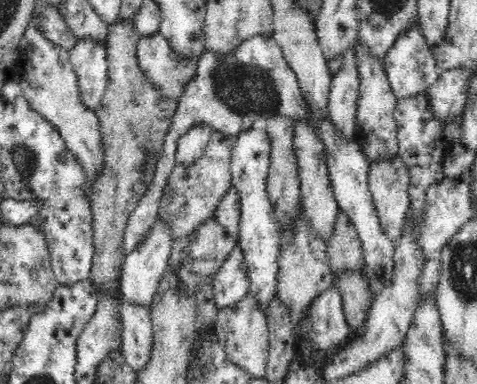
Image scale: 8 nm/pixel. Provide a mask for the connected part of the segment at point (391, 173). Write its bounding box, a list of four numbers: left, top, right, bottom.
[369,156,411,241]

